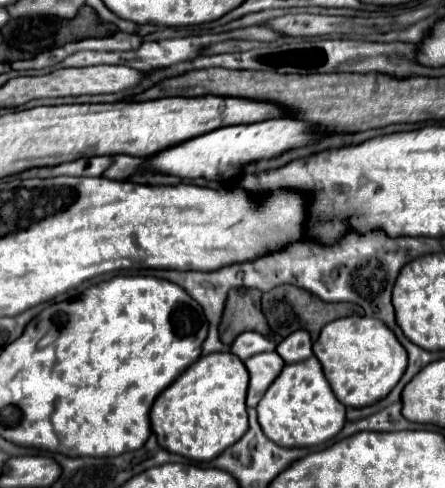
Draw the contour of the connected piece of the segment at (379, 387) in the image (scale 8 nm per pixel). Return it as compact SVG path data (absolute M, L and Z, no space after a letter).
M342 317L328 323L314 343L314 355L334 395L346 407L366 407L386 397L404 375L408 363L406 349L398 343L394 333L372 317Z

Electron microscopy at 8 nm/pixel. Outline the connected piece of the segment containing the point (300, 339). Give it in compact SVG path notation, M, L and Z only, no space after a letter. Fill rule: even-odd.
M304 329L290 333L278 347L276 353L284 359L284 363L298 363L312 357L312 341Z

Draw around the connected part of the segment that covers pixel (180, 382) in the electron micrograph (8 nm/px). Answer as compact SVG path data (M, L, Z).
M232 353L202 355L156 397L150 409L150 425L158 445L192 461L210 461L218 457L248 429L246 389L248 371L238 357Z

